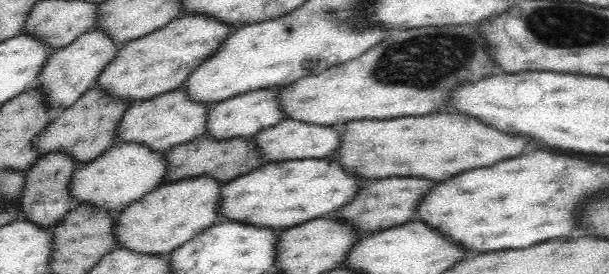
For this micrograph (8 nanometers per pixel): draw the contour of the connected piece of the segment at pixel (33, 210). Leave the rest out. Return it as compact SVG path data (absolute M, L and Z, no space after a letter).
M62 150L50 151L34 162L34 166L26 171L26 190L20 202L23 218L49 228L60 223L62 218L78 205L78 200L70 193L70 182L80 165L74 155Z

